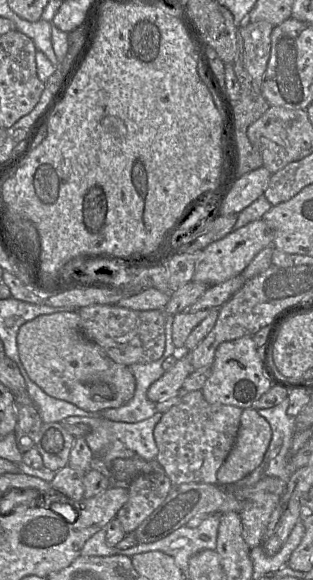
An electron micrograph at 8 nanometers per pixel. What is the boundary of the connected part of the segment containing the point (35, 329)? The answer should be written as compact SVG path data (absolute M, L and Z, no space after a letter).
M78 311L39 315L27 321L18 331L17 347L28 376L51 397L72 403L85 411L100 412L121 407L134 396L136 381L130 367L113 361L98 344L84 336Z

